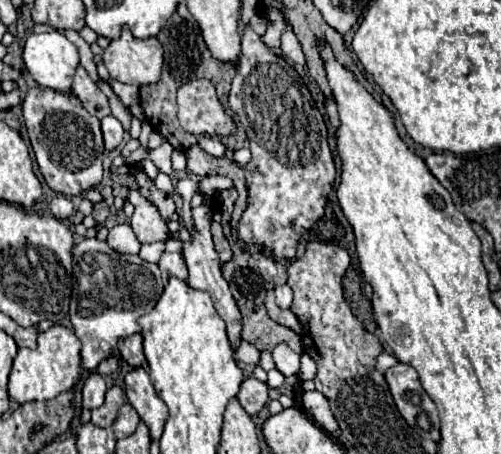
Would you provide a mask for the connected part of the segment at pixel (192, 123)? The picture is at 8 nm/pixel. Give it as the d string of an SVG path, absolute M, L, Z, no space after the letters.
M195 79L178 91L178 121L184 131L194 135L230 135L232 119L224 113L214 85L208 79Z

